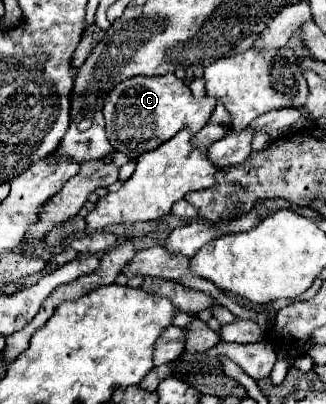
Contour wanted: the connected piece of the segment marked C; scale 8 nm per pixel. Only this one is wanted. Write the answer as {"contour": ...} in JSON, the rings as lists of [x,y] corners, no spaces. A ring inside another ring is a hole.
{"contour":[[[175,74],[165,76],[133,76],[117,84],[105,100],[103,116],[105,116],[105,130],[111,146],[117,152],[127,154],[129,158],[137,158],[137,154],[155,150],[159,144],[173,138],[183,126],[189,126],[193,134],[197,134],[209,120],[211,112],[215,110],[217,100],[211,96],[195,98],[183,80]]]}

